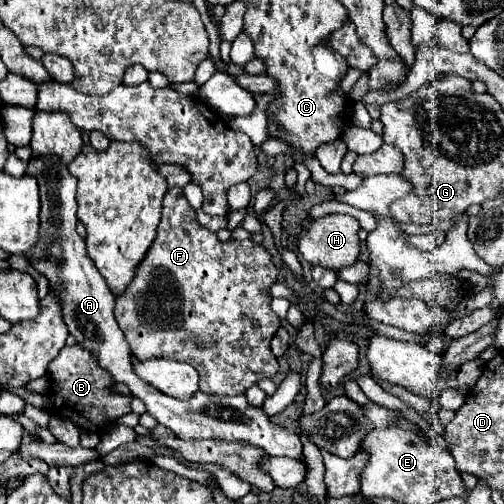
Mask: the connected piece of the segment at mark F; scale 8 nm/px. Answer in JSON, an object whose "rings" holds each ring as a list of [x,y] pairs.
{"rings":[[[173,186],[167,190],[165,198],[163,198],[163,212],[161,212],[161,224],[157,228],[157,238],[153,240],[149,252],[145,254],[145,258],[141,260],[141,264],[137,266],[137,274],[131,280],[131,284],[125,288],[125,292],[115,296],[115,318],[121,326],[121,330],[125,332],[125,338],[129,340],[131,352],[135,358],[149,360],[149,358],[173,358],[179,362],[187,362],[193,364],[193,368],[199,372],[199,390],[205,394],[227,394],[227,396],[235,396],[235,394],[245,394],[247,388],[255,386],[259,380],[263,378],[273,378],[279,372],[279,362],[275,358],[275,354],[271,352],[271,338],[277,334],[277,330],[281,328],[281,318],[271,310],[271,300],[273,296],[269,294],[271,284],[277,282],[277,266],[271,260],[271,254],[265,250],[265,246],[253,242],[253,240],[227,240],[221,242],[215,232],[203,228],[197,222],[197,212],[195,208],[189,206],[187,198],[183,196],[183,188],[181,186]]]}

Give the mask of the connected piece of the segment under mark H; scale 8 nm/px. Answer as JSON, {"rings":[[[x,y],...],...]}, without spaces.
{"rings":[[[327,214],[323,218],[313,220],[309,230],[299,238],[299,252],[309,264],[317,264],[323,268],[339,270],[343,266],[351,266],[359,260],[359,224],[355,218],[345,214]]]}

